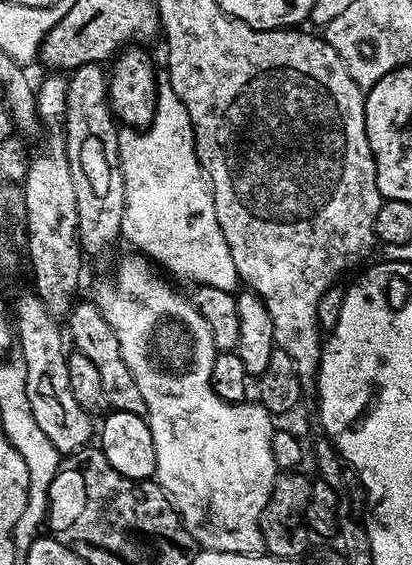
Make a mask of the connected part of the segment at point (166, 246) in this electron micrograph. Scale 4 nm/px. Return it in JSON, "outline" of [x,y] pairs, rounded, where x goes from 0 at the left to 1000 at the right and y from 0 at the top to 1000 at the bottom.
{"outline":[[[386,147],[383,193],[374,198],[367,219],[352,230],[299,225],[289,232],[286,244],[289,287],[306,331],[306,375],[296,393],[294,423],[328,432],[335,437],[328,441],[337,448],[352,450],[386,469],[393,465],[422,487],[464,496],[464,504],[515,506],[524,513],[575,519],[583,497],[573,464],[563,464],[544,407],[534,407],[534,393],[524,386],[519,342],[471,264],[471,225],[447,181],[437,181],[427,159],[417,159],[413,147]]]}

